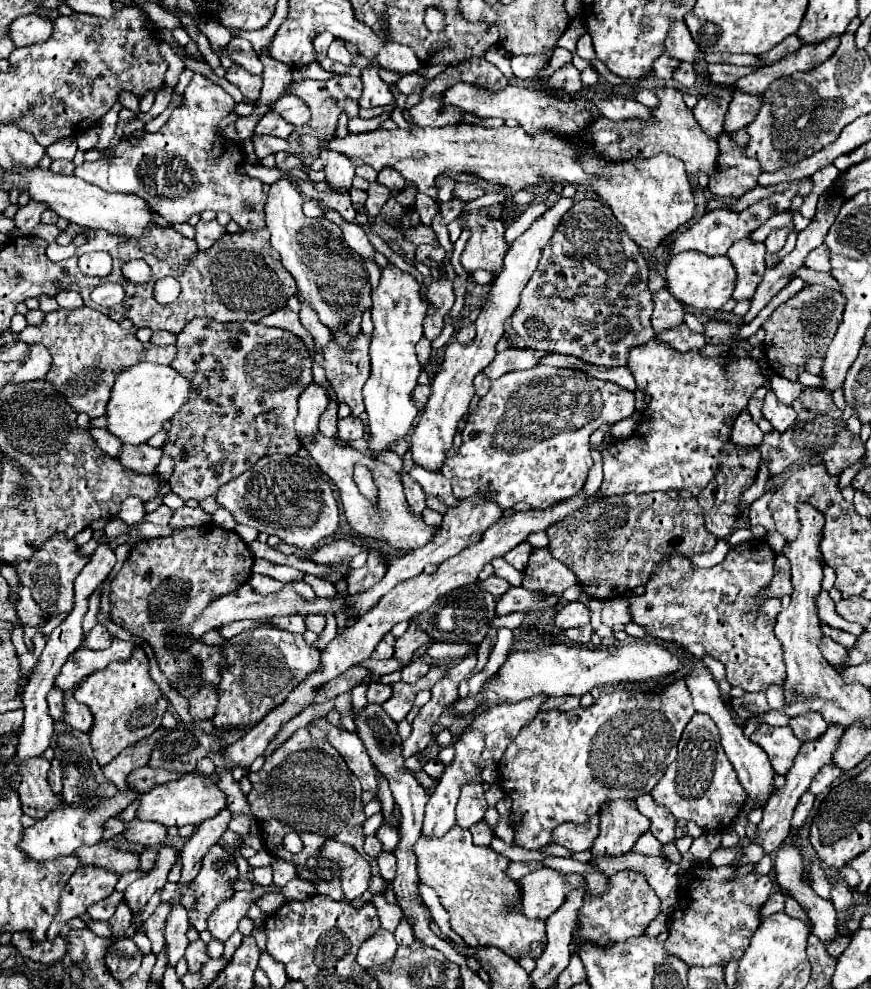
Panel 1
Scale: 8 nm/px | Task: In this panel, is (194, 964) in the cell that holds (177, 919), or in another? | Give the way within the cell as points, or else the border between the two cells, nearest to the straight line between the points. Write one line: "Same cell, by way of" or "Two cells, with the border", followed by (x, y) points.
Two cells, with the border (185, 956), (186, 949), (188, 948), (188, 945), (191, 942)

